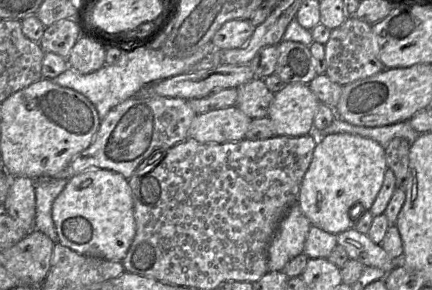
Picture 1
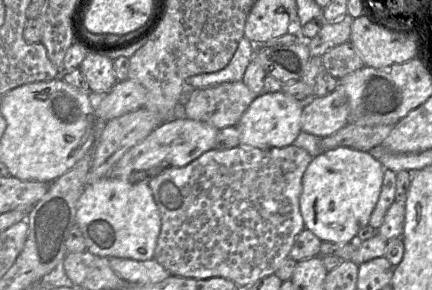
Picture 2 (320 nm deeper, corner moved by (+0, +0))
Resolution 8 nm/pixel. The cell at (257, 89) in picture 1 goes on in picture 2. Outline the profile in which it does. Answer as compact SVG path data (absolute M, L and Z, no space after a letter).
M243 81L190 89L183 99L184 116L206 122L219 130L236 126L257 96Z

